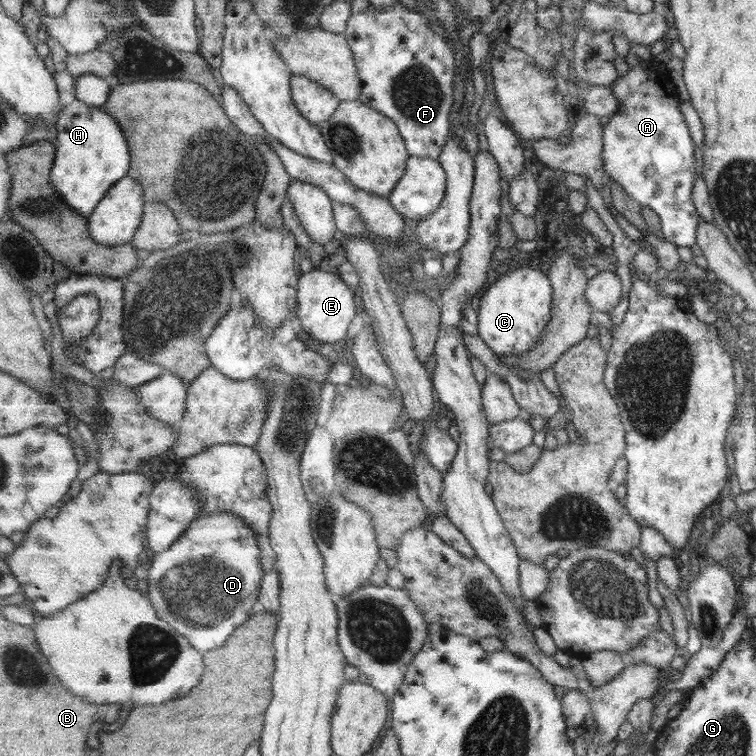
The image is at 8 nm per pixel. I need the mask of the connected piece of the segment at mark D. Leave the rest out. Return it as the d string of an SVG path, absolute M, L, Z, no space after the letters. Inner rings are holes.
M207 514L195 520L185 533L169 548L156 553L148 564L149 588L147 595L161 618L175 627L182 636L199 650L207 652L223 646L246 620L259 610L259 591L264 578L262 549L257 542L257 534L247 522L235 514Z

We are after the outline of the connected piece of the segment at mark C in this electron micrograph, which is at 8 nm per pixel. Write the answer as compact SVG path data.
M537 268L515 269L491 280L480 298L478 327L480 337L493 352L520 356L538 342L544 326L550 322L549 304L553 304L553 287L549 283Z

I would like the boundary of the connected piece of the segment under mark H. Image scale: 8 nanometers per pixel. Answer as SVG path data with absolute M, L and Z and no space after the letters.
M77 99L62 108L56 128L58 133L54 142L57 145L57 158L51 172L52 183L64 204L72 206L89 219L99 202L106 197L107 191L130 173L131 153L126 134L113 115L103 108L87 106L85 102Z

